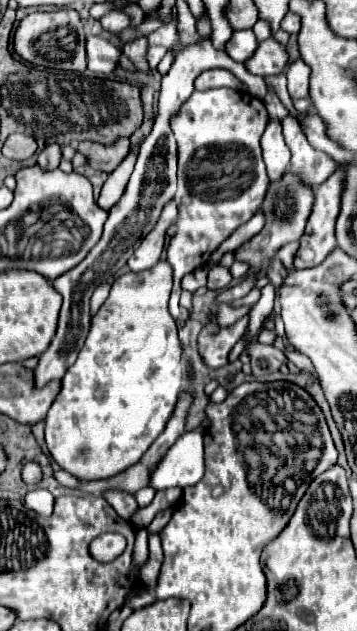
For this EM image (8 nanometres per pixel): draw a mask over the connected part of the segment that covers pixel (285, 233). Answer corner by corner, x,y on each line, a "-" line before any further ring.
286,172
282,180
272,182
266,194
266,202
262,204
262,212
266,214
266,226
262,228
260,234
256,234
252,240
248,240
238,248
236,260
244,260
252,266
252,270
258,270
268,258
272,258
278,252
278,248
282,248
292,240
298,240
306,226
306,218
310,216
312,202
314,202
314,192
306,190
306,186
302,186
302,182
294,178
294,174

